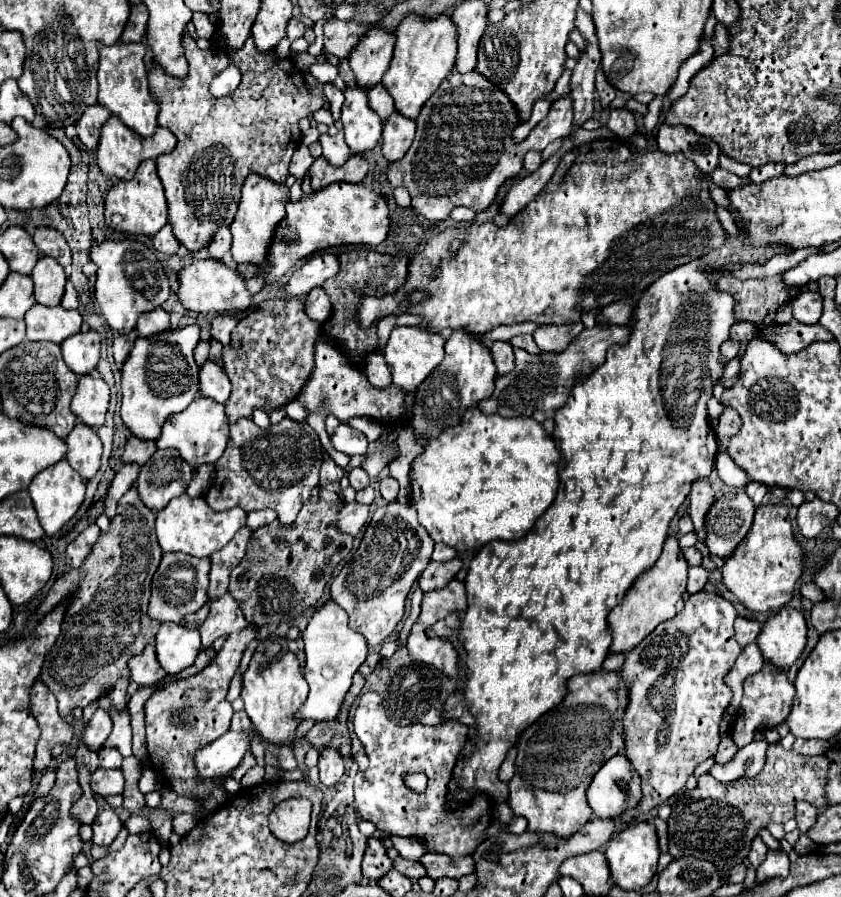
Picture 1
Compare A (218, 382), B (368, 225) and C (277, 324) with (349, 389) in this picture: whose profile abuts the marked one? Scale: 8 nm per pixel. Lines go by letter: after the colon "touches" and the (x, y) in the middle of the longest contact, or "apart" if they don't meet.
A: apart
B: apart
C: touches (312, 368)

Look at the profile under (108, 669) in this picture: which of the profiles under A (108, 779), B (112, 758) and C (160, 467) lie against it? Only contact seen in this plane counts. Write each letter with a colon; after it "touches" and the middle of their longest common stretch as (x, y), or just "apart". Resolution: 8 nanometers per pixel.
A: apart
B: apart
C: touches (141, 500)

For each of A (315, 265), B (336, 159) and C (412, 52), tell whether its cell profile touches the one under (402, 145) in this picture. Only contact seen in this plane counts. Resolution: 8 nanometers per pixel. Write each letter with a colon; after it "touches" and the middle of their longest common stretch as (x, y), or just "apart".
A: apart
B: apart
C: touches (404, 116)

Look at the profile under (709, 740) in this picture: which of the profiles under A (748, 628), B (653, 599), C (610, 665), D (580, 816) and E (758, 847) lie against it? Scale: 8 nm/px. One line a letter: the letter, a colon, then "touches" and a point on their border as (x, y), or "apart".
A: touches (734, 632)
B: touches (651, 631)
C: touches (622, 663)
D: touches (625, 708)
E: apart

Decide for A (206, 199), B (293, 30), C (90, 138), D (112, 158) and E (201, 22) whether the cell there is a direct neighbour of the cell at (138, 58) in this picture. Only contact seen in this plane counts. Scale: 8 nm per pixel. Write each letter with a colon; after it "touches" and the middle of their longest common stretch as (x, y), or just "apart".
A: touches (155, 98)
B: apart
C: touches (106, 108)
D: touches (133, 129)
E: apart

